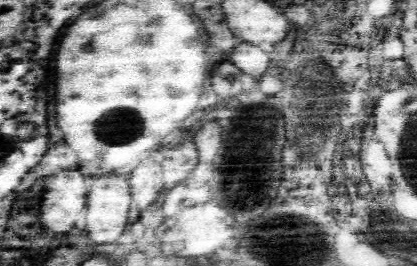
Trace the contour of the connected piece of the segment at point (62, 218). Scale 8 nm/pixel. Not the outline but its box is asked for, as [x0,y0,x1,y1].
[39,171,87,233]

